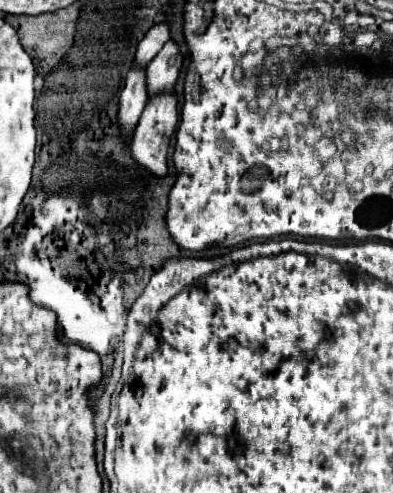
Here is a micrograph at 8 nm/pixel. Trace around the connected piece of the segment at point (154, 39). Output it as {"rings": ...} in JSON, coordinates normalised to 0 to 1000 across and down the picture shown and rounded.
{"rings":[[[407,43],[407,47],[387,51],[382,63],[366,71],[366,79],[351,87],[341,128],[356,136],[377,132],[397,116],[397,108],[417,95],[417,87],[427,79],[433,79],[433,47],[427,43]]]}

